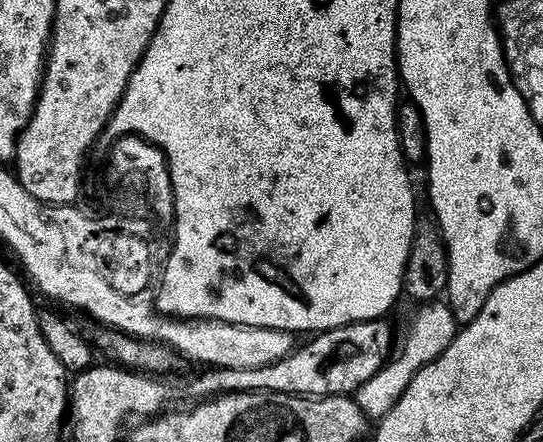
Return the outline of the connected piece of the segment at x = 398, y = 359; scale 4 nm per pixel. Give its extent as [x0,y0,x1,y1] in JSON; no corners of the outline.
[356,303,460,419]

